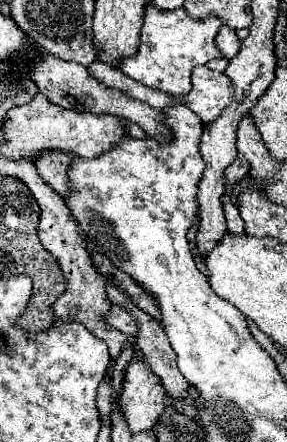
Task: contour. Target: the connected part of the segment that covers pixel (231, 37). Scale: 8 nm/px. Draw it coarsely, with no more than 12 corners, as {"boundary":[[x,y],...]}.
{"boundary":[[222,27],[216,47],[222,57],[232,59],[240,49],[240,39],[232,29]]}

